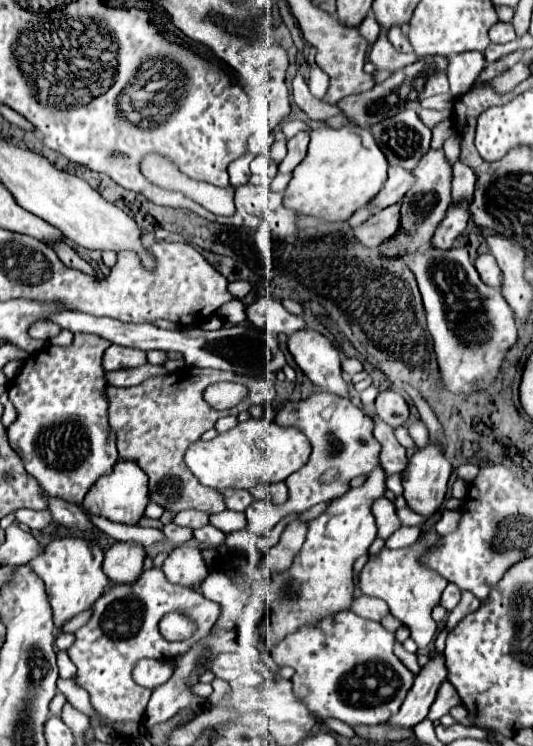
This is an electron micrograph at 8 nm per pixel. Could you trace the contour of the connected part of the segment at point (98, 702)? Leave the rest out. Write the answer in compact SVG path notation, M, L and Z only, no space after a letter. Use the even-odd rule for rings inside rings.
M160 569L144 571L132 585L112 585L96 601L92 619L80 631L76 631L76 641L68 649L68 655L78 669L74 683L88 691L94 717L102 719L100 725L114 727L116 723L144 719L150 691L132 681L134 661L140 657L174 659L186 653L186 649L210 633L220 614L221 606L218 603L193 589L172 585ZM172 611L182 611L194 619L197 624L194 637L186 641L168 641L162 637L158 623Z

